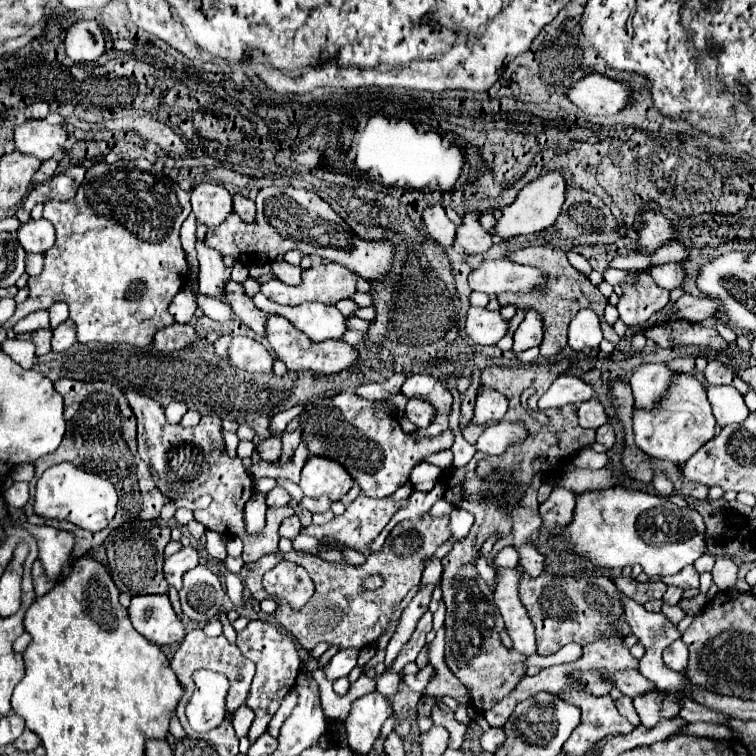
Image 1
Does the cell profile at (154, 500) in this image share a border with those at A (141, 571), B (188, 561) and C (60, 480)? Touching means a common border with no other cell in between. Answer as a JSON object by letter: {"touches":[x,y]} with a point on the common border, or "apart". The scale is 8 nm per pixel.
{"A":{"touches":[130,521]},"B":"apart","C":{"touches":[97,475]}}

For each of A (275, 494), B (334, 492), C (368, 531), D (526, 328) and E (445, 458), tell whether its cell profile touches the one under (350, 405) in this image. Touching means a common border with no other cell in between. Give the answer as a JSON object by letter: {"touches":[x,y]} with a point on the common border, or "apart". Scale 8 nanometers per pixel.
{"A":"apart","B":{"touches":[339,463]},"C":{"touches":[374,497]},"D":"apart","E":{"touches":[435,452]}}

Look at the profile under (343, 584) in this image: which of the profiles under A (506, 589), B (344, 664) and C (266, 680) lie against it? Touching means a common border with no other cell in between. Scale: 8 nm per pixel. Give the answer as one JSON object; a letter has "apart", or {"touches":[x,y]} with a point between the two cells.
{"A":"apart","B":{"touches":[350,647]},"C":{"touches":[287,631]}}

